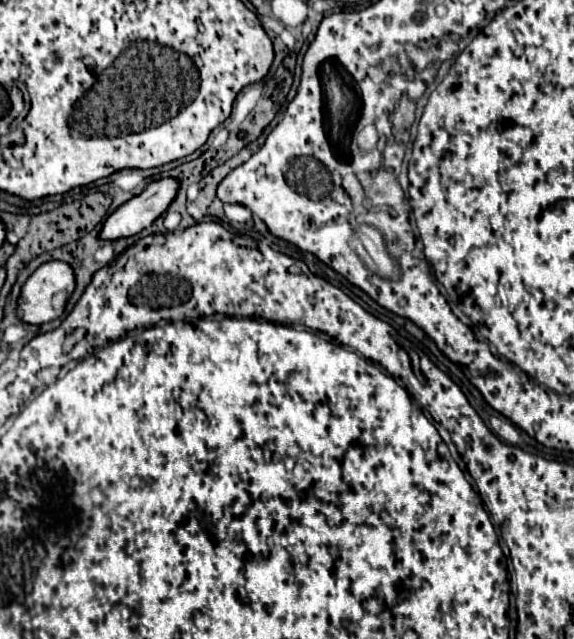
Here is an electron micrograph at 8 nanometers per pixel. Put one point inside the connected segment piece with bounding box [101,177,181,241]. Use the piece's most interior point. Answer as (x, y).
(138, 213)

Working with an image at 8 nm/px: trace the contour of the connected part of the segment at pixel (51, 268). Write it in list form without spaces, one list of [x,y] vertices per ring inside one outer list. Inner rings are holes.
[[[49,261],[43,263],[23,285],[21,295],[19,295],[19,311],[25,323],[33,323],[33,325],[41,325],[47,321],[53,321],[57,317],[63,315],[65,303],[67,299],[73,295],[75,291],[75,273],[71,269],[71,265],[67,265],[65,261]]]

